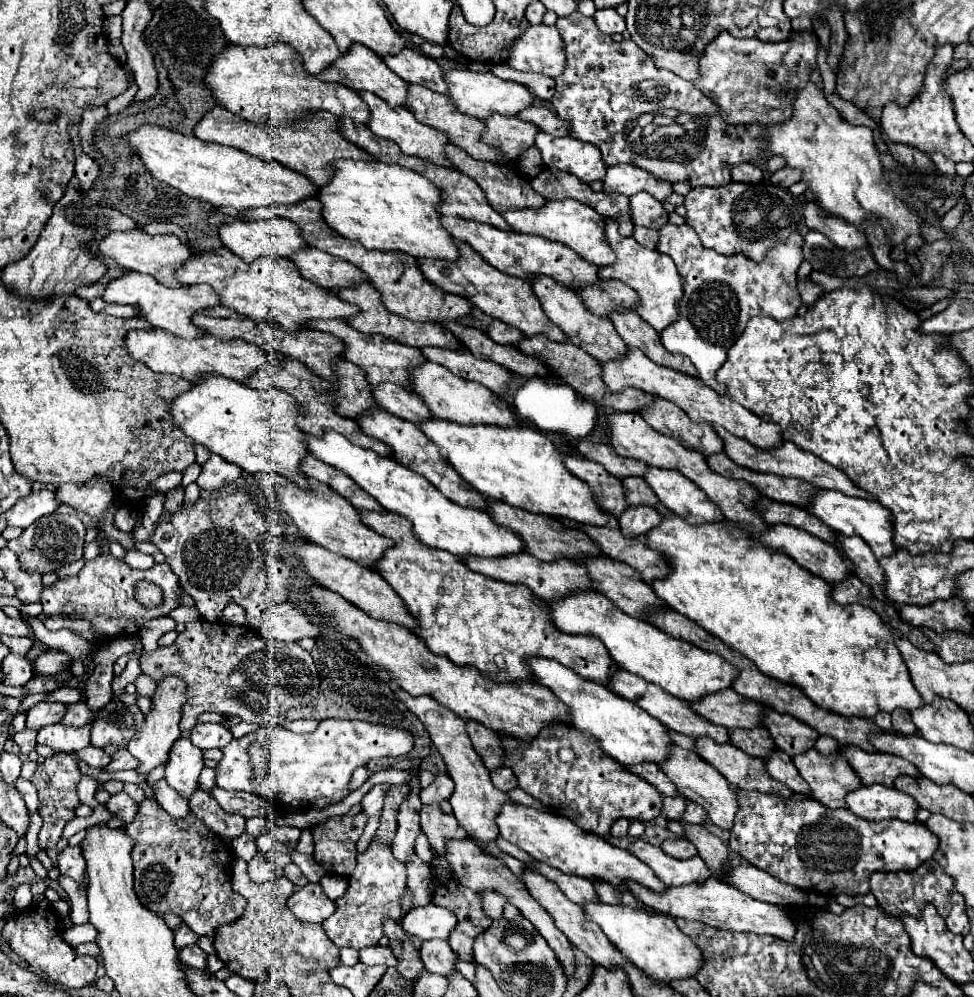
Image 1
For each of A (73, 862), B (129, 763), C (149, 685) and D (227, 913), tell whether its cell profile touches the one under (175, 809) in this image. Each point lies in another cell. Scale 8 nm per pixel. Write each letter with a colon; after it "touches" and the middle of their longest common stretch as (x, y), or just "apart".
A: apart
B: apart
C: apart
D: touches (169, 813)

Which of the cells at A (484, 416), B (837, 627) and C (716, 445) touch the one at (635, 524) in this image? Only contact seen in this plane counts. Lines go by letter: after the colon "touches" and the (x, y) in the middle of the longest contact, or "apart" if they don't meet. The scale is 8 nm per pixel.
A: apart
B: touches (654, 527)
C: apart

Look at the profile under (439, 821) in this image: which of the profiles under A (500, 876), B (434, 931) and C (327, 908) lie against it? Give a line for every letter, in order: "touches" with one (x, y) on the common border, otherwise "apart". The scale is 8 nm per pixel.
A: touches (451, 838)
B: apart
C: apart

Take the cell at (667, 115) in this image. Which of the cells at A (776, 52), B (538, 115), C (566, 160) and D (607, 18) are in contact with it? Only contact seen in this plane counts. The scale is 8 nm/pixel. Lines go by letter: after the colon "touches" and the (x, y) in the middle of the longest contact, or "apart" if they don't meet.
A: touches (720, 112)
B: touches (563, 119)
C: touches (594, 145)
D: touches (598, 28)

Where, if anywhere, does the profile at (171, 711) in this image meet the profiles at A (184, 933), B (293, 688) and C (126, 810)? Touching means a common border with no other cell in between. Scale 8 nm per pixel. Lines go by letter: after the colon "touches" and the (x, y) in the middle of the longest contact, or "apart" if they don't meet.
A: apart
B: touches (185, 694)
C: apart

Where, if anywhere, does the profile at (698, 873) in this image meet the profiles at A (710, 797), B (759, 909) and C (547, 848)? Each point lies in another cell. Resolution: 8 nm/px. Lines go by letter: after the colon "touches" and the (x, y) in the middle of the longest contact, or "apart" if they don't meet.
A: apart
B: touches (690, 884)
C: touches (649, 866)

